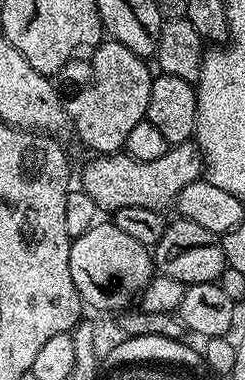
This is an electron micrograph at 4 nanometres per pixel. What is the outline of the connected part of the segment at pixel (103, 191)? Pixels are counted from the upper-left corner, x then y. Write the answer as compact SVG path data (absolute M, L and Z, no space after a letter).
M194 142L177 143L168 146L165 157L157 157L157 161L137 161L134 157L126 153L116 153L114 155L99 155L91 157L91 160L83 167L83 183L81 189L89 193L99 207L100 212L113 213L117 209L130 209L133 205L136 209L153 209L163 211L167 206L174 204L178 200L181 189L201 178L205 171L203 156Z

